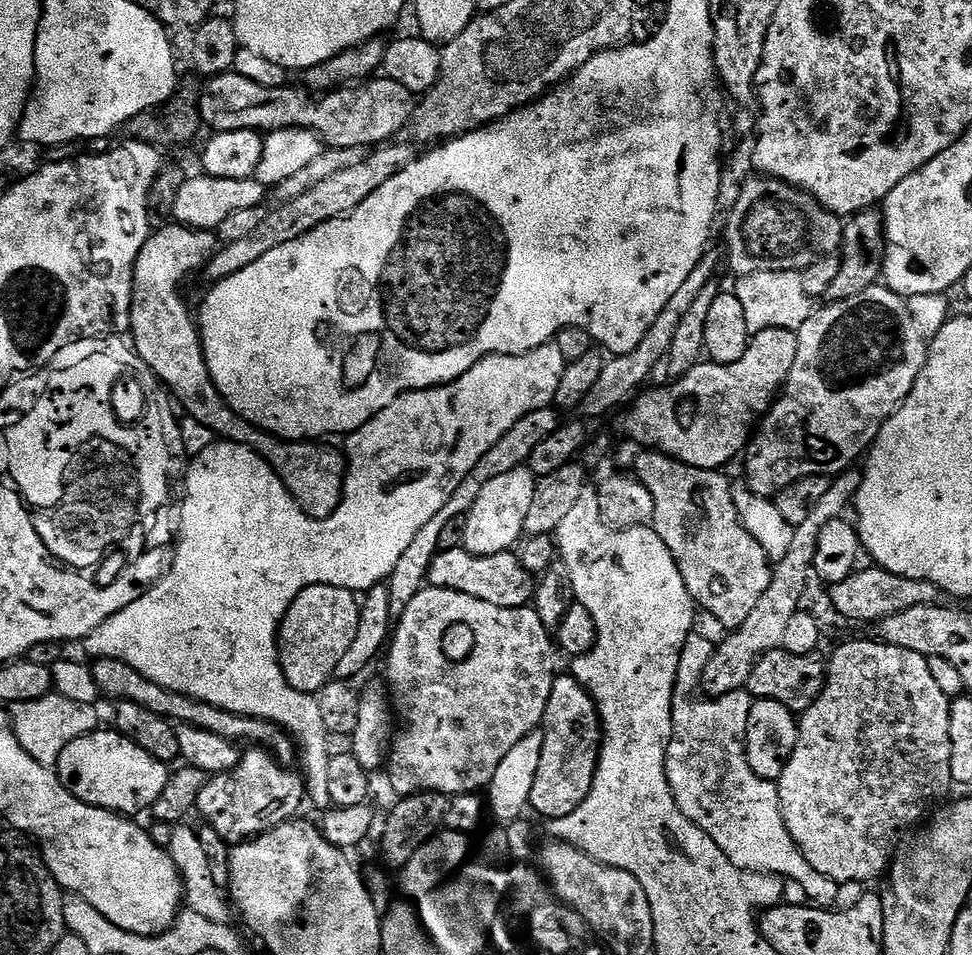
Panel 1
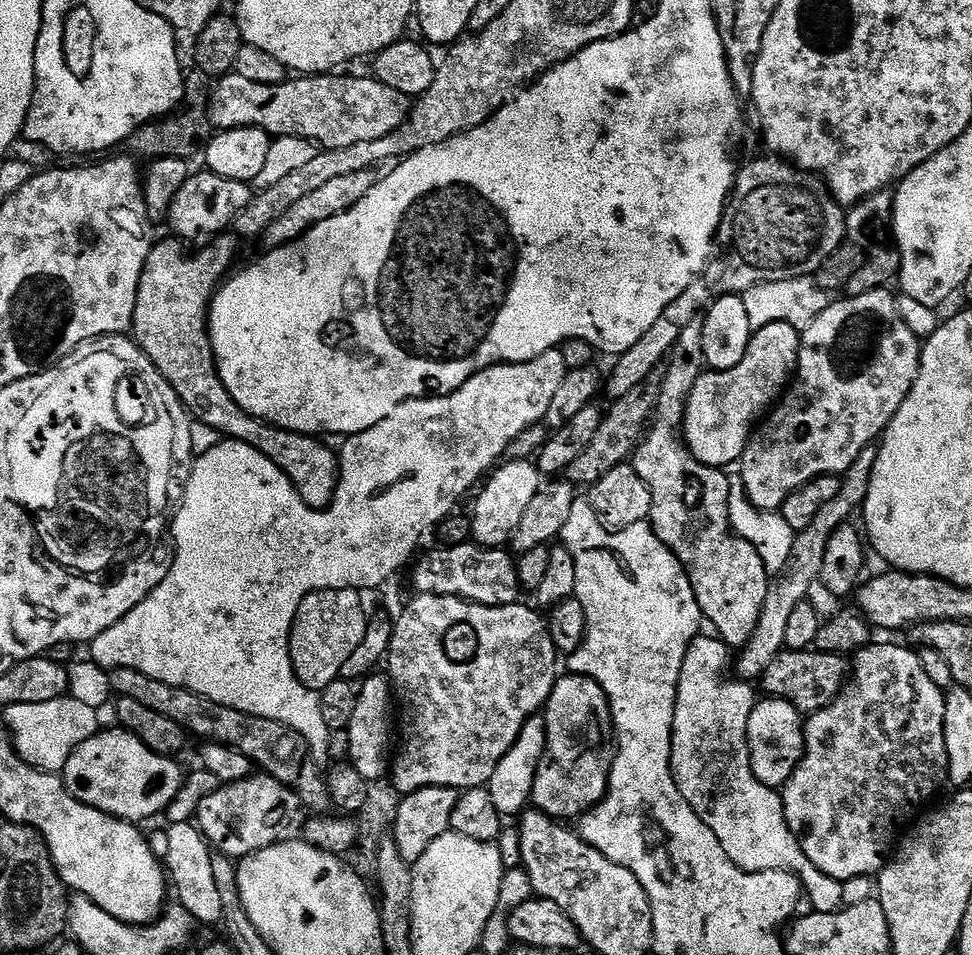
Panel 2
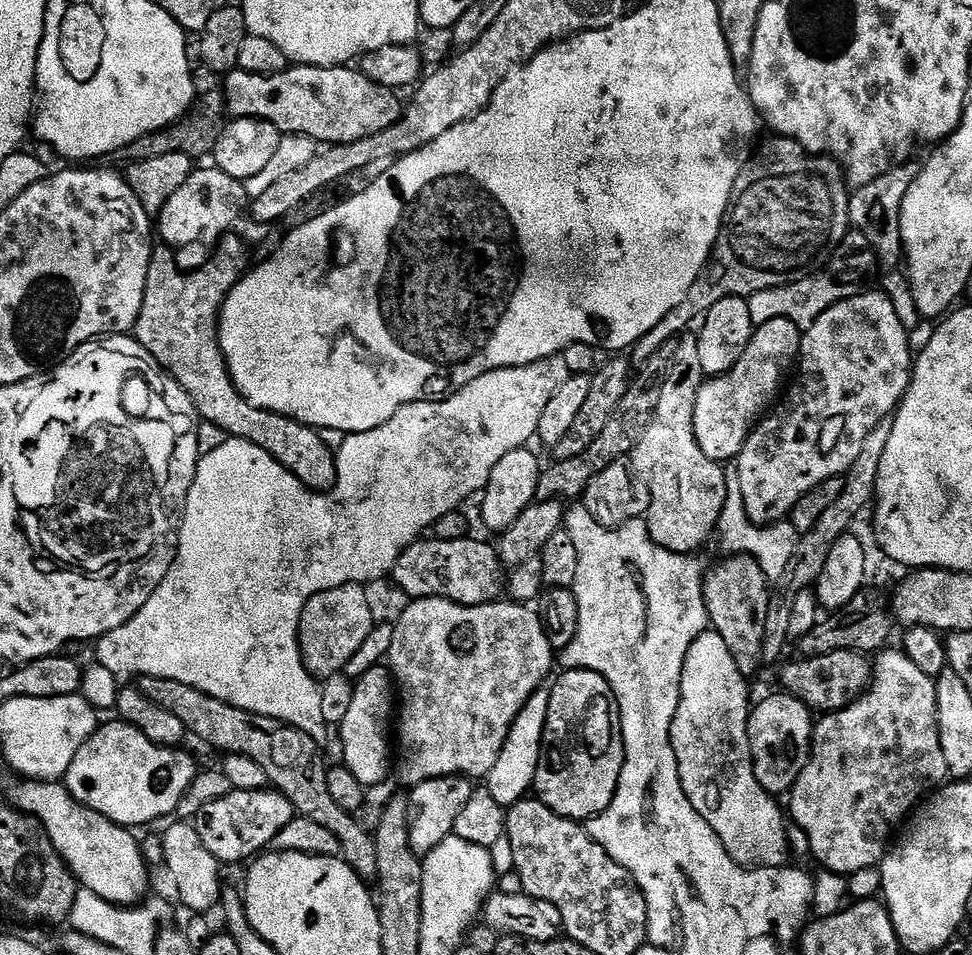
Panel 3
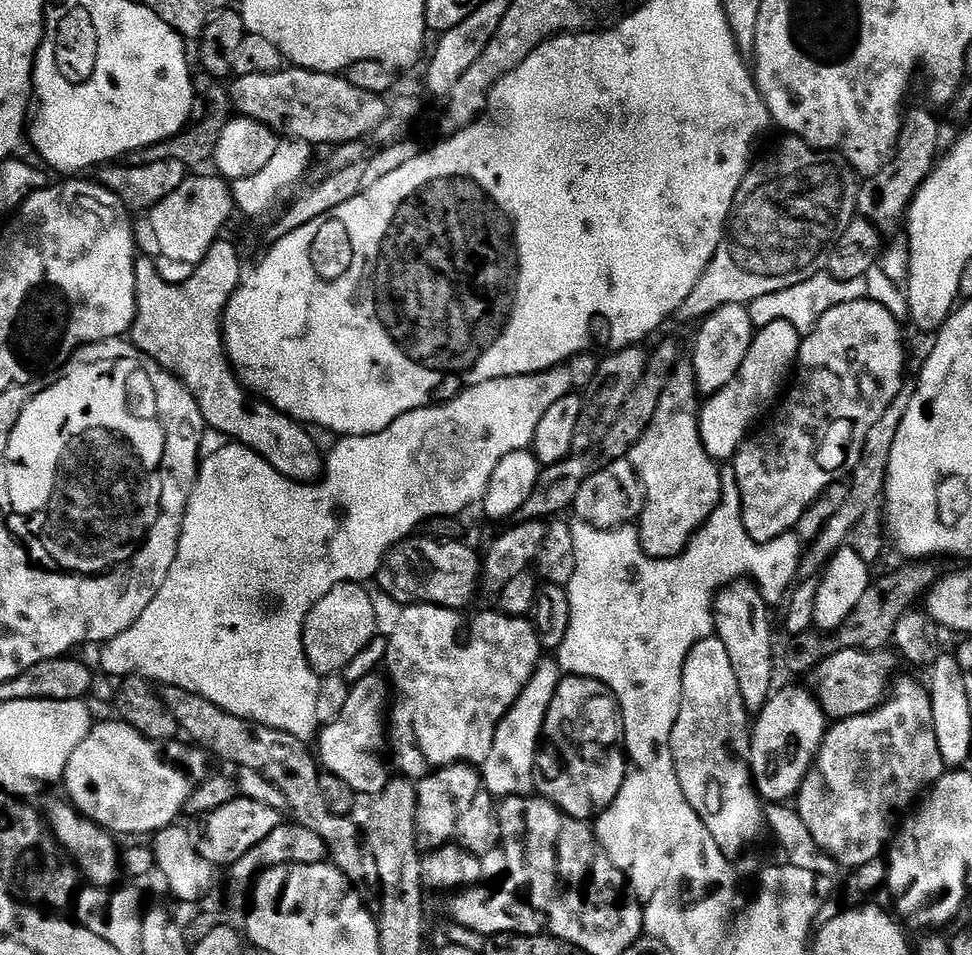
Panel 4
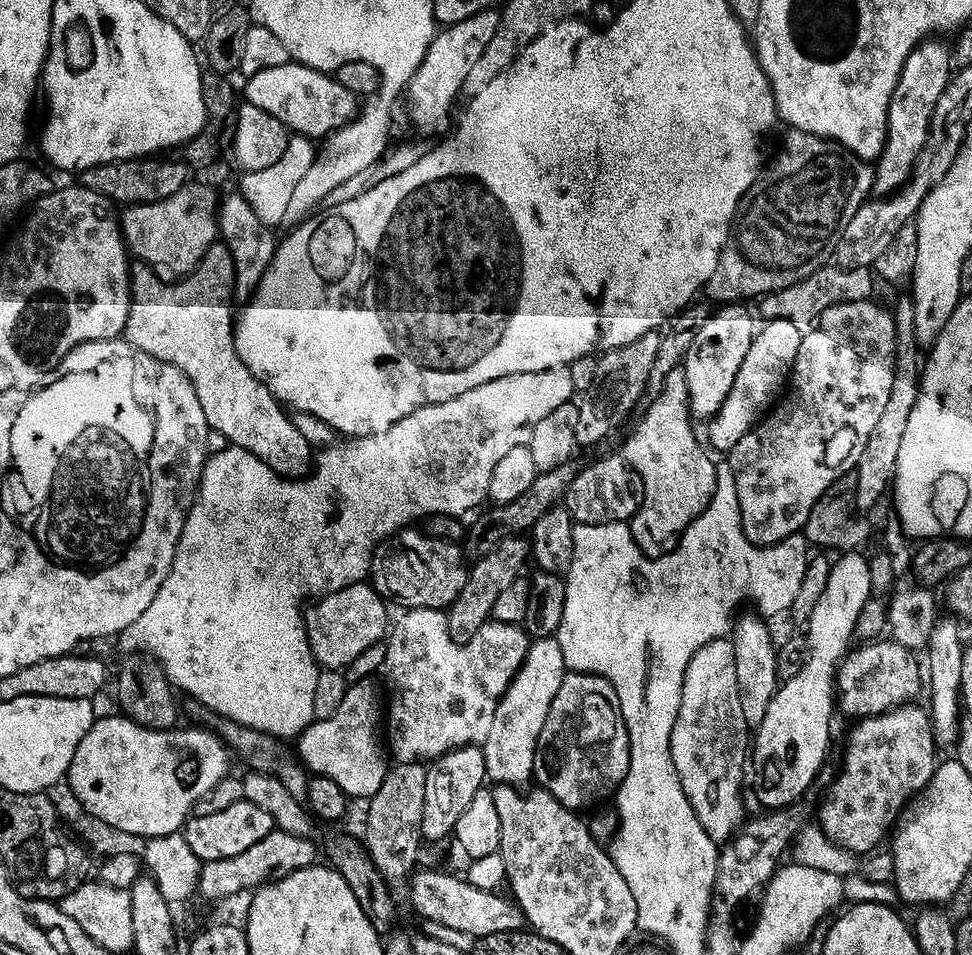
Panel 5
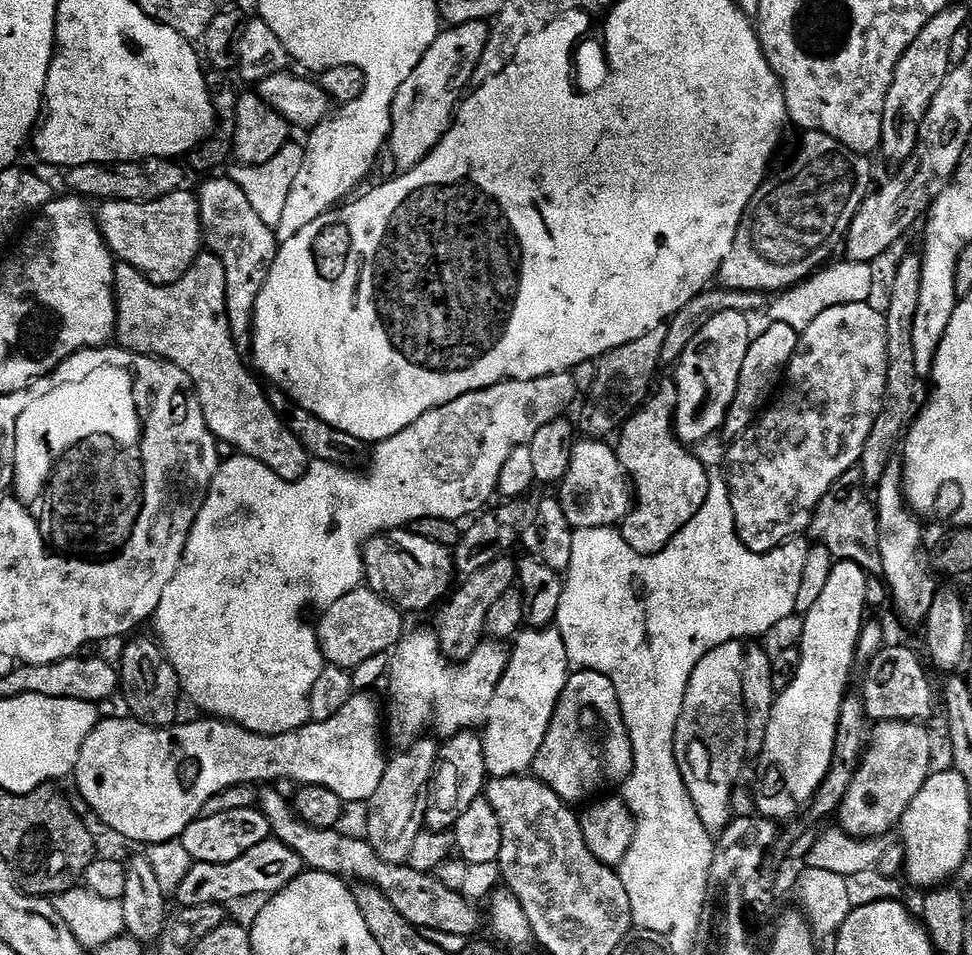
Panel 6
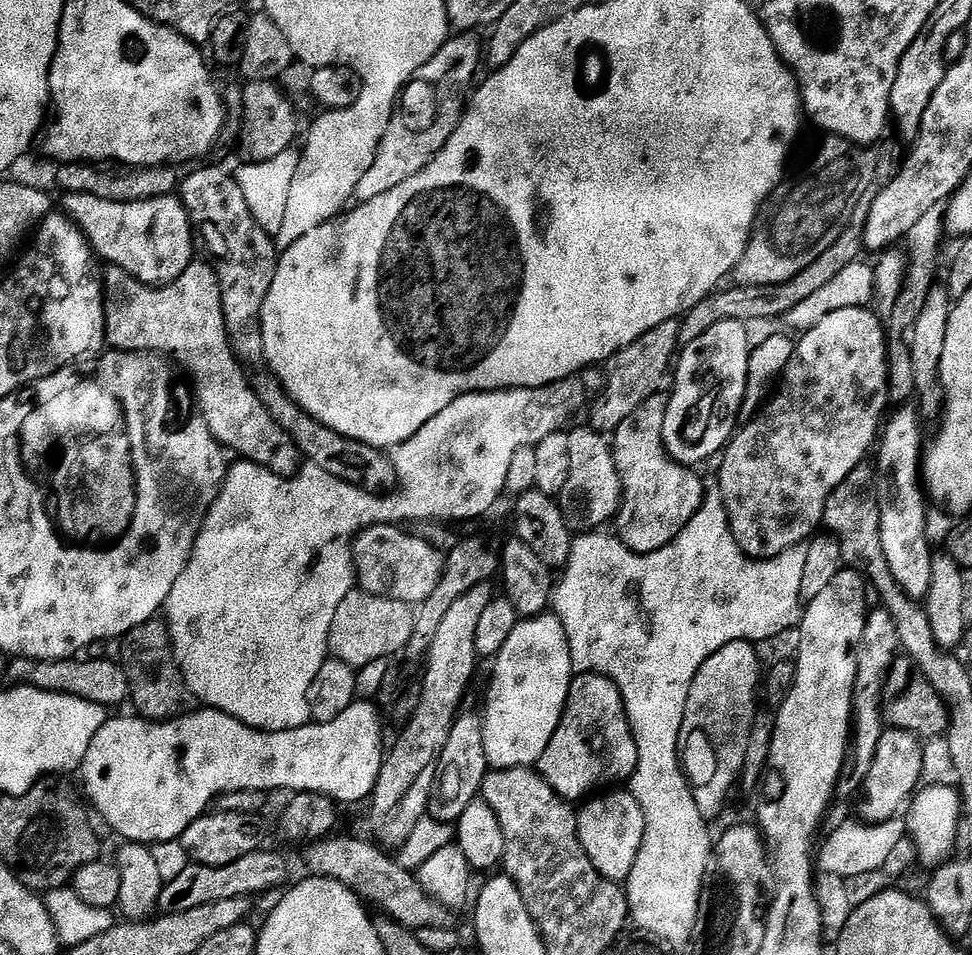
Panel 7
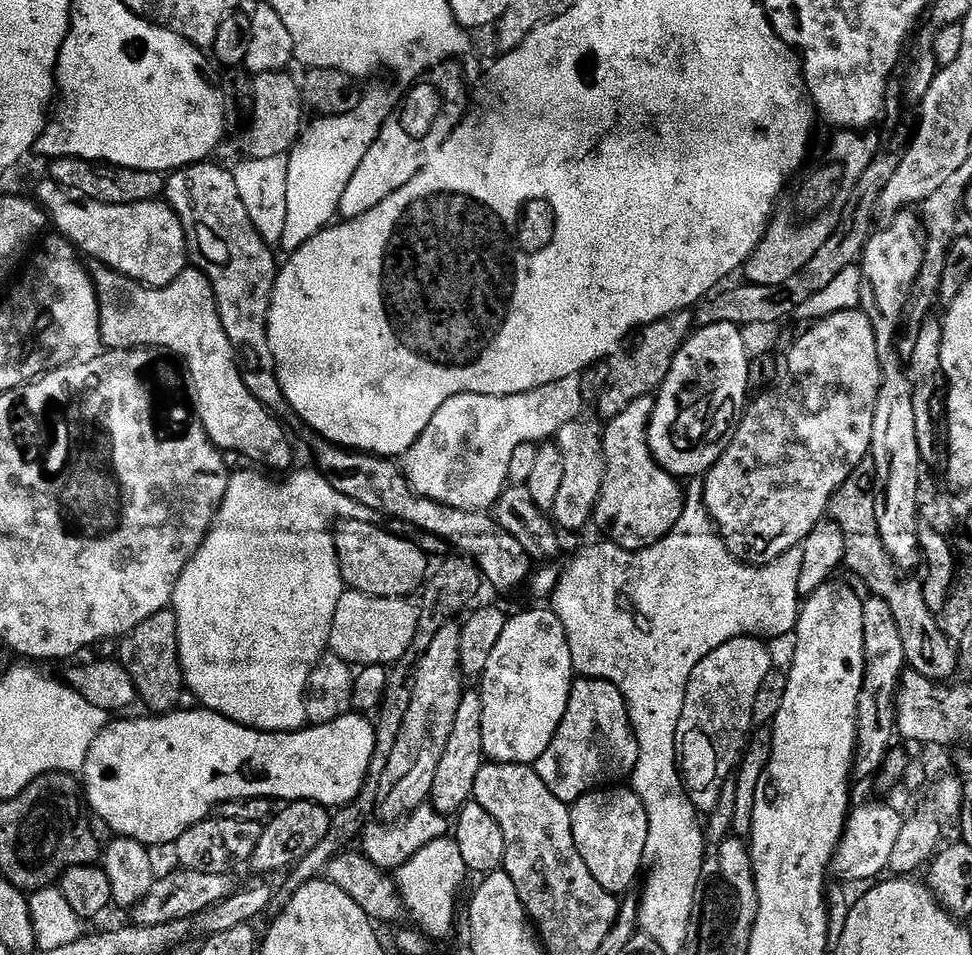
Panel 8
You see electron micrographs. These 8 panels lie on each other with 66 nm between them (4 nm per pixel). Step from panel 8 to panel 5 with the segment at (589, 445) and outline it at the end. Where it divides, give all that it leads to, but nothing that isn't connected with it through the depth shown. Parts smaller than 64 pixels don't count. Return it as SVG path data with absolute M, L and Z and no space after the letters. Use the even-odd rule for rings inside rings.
M616 454L594 461L589 468L581 467L568 491L566 507L577 524L616 524L631 521L640 509L641 499L636 473L623 455Z

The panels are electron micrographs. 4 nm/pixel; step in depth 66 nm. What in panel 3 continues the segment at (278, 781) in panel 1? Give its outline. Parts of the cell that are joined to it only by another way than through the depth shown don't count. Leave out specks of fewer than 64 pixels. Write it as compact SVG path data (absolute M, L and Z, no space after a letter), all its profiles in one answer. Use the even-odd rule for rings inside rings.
M271 787L259 788L258 790L233 790L224 798L218 798L216 802L210 802L208 806L202 806L194 817L194 823L198 832L198 838L202 840L202 846L214 854L221 865L236 864L239 860L248 862L257 854L263 853L271 845L272 839L290 822L294 815L294 809L290 801Z

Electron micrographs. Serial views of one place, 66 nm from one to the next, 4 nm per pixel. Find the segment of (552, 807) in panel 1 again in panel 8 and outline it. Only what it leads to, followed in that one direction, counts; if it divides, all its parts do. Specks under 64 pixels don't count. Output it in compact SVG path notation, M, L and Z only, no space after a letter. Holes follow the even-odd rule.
M577 679L554 738L534 765L542 782L550 786L550 794L571 806L588 792L627 781L637 766L638 742L618 686L605 680Z

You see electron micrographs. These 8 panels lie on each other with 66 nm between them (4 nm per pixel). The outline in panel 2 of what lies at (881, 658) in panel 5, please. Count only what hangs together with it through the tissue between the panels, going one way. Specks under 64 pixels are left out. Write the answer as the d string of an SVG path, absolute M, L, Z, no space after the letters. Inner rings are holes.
M785 650L776 655L774 662L770 662L770 666L766 666L762 677L763 695L790 702L801 714L811 714L836 700L844 689L849 675L849 661L839 652Z

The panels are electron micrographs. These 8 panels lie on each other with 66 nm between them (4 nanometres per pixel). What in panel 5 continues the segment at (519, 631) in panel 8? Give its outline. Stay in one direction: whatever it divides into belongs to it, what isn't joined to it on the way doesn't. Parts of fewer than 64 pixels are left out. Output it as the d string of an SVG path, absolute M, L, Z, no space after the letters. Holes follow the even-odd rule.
M555 638L536 640L529 647L522 670L500 700L490 738L482 745L488 780L493 785L528 786L524 784L533 783L538 738L542 726L546 726L546 714L550 714L550 706L554 706L554 698L558 698L558 690L562 690L565 675L562 646Z

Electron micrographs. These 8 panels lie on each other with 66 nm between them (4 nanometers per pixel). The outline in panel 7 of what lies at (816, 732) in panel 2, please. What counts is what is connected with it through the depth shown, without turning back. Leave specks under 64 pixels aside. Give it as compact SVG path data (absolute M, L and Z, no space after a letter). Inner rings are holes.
M894 727L884 731L878 742L878 752L874 754L874 764L870 766L863 789L855 801L855 815L861 821L874 825L889 820L900 812L900 807L903 809L911 801L921 787L920 775L924 772L924 748L920 744L923 744L921 737L913 732Z

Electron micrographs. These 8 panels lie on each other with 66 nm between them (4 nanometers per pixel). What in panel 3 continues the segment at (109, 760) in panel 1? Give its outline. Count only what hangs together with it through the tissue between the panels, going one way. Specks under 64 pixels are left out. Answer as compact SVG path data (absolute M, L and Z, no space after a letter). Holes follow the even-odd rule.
M123 722L115 723L101 723L96 733L80 747L78 754L74 754L74 762L70 762L66 777L68 792L78 803L110 818L110 822L123 824L129 830L136 830L139 824L152 824L163 816L171 817L197 774L197 765L192 765L191 758L186 753L180 752L184 750L163 748L150 742L146 734L134 730L134 726Z

